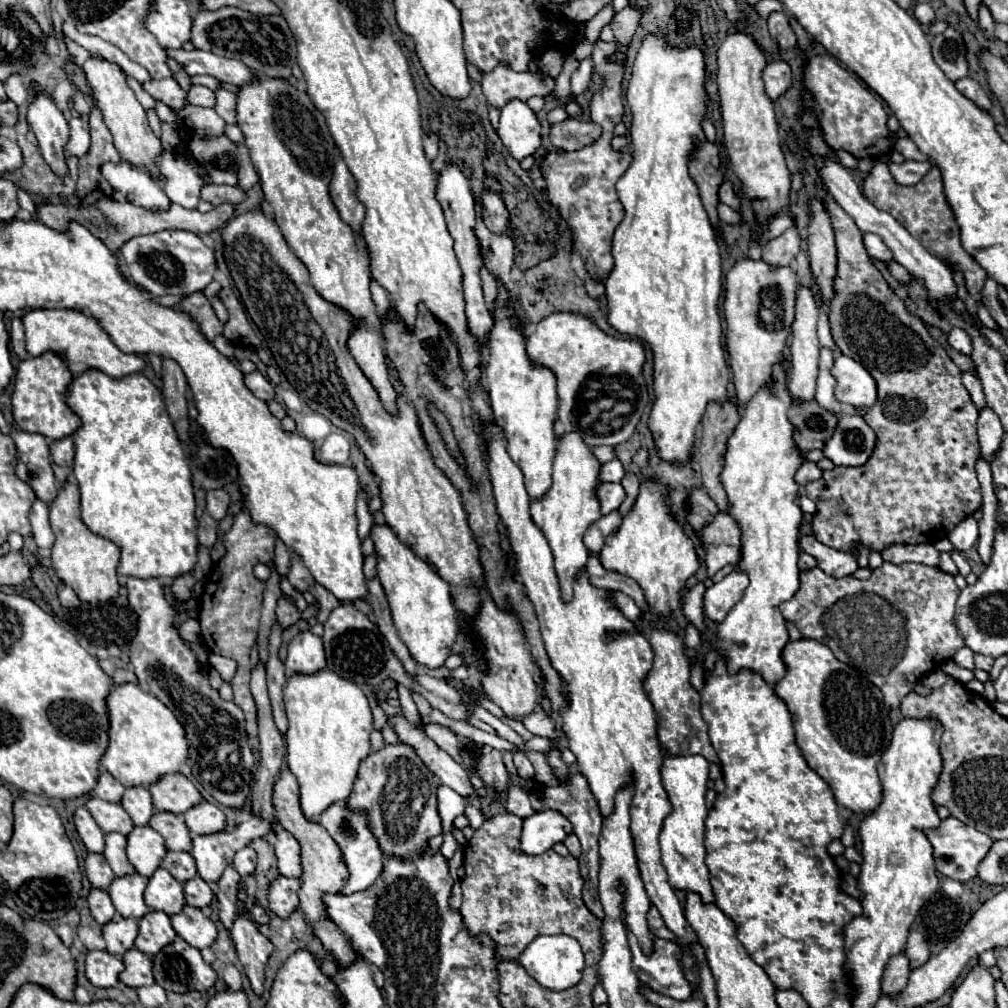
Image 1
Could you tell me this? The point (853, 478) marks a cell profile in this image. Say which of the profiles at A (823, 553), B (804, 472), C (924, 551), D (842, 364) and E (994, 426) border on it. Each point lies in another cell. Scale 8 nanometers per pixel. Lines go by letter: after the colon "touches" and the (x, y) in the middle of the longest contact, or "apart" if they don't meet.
A: touches (830, 546)
B: touches (815, 479)
C: touches (905, 543)
D: touches (867, 370)
E: touches (977, 431)

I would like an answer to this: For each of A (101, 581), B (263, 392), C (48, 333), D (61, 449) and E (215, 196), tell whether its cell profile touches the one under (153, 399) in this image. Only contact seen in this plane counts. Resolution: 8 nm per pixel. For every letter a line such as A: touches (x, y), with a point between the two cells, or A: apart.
A: touches (93, 531)
B: apart
C: touches (106, 373)
D: touches (74, 450)
E: apart

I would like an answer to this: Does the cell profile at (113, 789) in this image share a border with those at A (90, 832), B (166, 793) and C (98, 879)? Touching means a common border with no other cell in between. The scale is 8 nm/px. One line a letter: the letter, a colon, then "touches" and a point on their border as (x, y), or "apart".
A: apart
B: apart
C: apart

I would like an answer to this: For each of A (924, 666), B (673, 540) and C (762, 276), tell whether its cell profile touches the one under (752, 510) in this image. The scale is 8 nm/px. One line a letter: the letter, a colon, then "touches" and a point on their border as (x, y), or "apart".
A: touches (789, 599)
B: apart
C: touches (767, 383)

